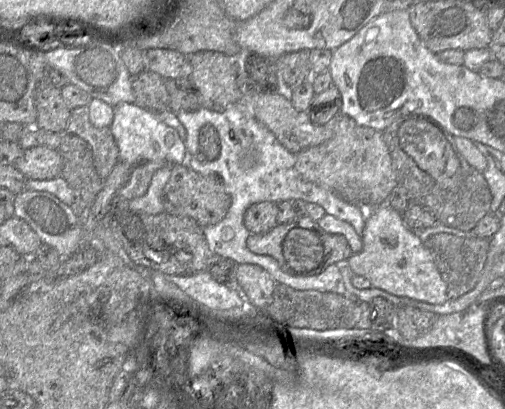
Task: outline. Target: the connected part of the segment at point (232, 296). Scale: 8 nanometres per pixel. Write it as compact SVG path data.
M209 272L191 276L166 274L166 278L190 296L195 305L205 310L228 310L243 305L235 290L217 282Z

